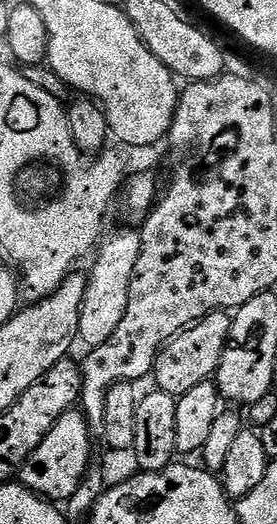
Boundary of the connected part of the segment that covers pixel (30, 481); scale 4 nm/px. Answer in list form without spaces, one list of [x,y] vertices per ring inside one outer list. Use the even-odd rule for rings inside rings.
[[[74,409],[61,417],[51,429],[51,433],[43,437],[39,449],[35,449],[21,467],[19,472],[21,486],[31,489],[42,499],[68,501],[91,467],[89,431],[91,432],[91,424],[80,410]]]

